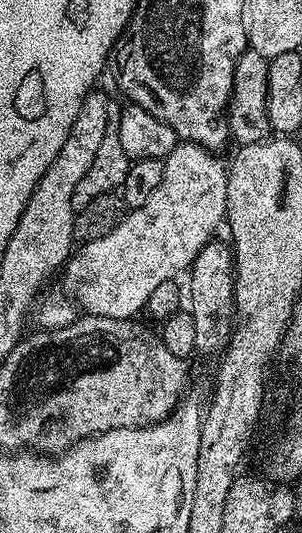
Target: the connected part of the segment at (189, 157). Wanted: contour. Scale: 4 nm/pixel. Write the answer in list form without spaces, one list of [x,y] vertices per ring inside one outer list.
[[[179,143],[162,162],[164,179],[148,203],[139,209],[131,209],[124,220],[104,239],[85,242],[69,258],[66,273],[66,289],[83,314],[108,319],[129,321],[145,310],[149,296],[156,287],[166,281],[174,281],[177,273],[185,274],[193,265],[196,255],[215,236],[218,228],[223,228],[226,220],[226,170],[225,160],[221,161],[217,152],[205,149],[202,145]]]

